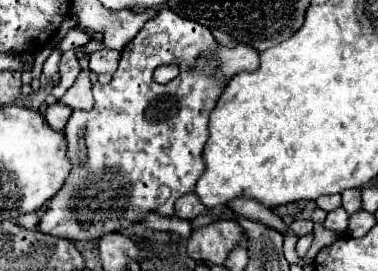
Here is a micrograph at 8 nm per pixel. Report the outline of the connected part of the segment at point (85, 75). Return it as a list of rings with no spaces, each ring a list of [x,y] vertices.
[[[83,70],[75,84],[65,92],[65,96],[59,100],[69,108],[83,108],[89,110],[89,106],[93,106],[93,96],[91,96],[91,82],[89,82],[89,70]]]

